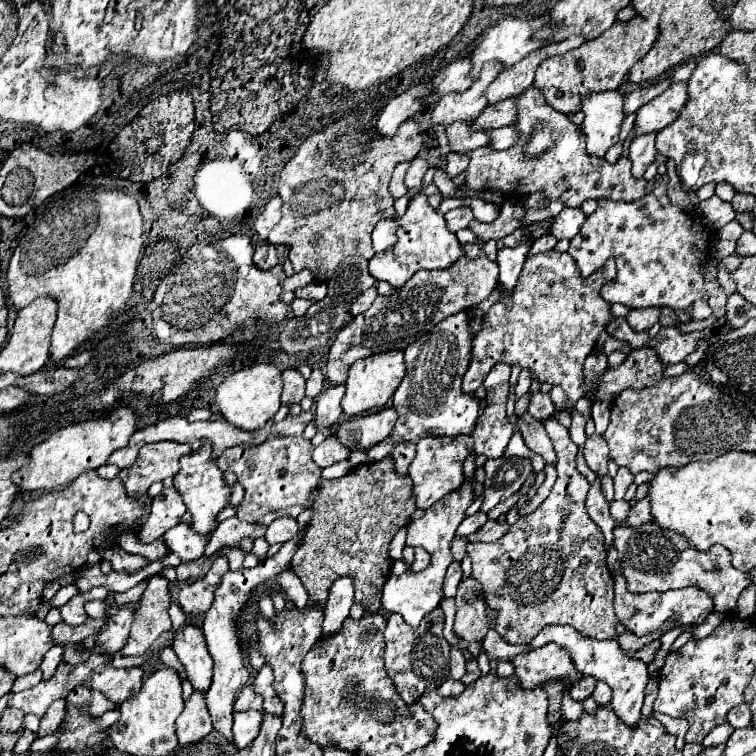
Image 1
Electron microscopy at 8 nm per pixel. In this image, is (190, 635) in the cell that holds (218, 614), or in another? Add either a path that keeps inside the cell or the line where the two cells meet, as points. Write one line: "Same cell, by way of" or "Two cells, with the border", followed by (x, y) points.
Two cells, with the border (201, 628), (206, 639), (208, 652), (210, 652), (210, 656), (214, 661), (211, 686), (210, 689), (207, 689), (205, 695)

